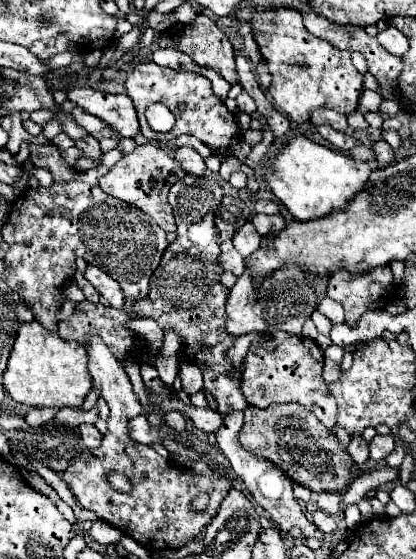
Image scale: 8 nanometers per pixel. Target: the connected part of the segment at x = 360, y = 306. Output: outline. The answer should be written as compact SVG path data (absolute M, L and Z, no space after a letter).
M376 267L374 271L352 275L350 271L338 269L328 279L328 297L342 303L346 311L346 323L358 325L358 319L366 311L380 311L388 301L396 299L396 283L392 269Z

